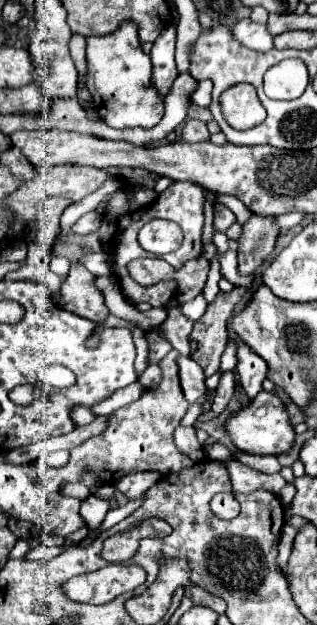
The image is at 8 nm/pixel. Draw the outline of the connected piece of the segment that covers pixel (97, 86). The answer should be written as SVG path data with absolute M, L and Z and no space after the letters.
M126 21L118 27L116 33L104 37L88 37L86 43L88 89L94 97L94 105L102 121L114 129L152 129L164 117L164 99L152 83L150 55L142 51L138 27L132 21Z

